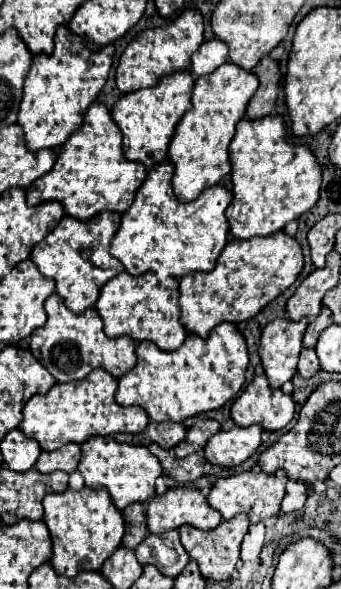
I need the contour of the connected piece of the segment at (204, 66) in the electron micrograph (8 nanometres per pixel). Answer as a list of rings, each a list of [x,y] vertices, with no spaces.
[[[218,39],[206,41],[192,55],[192,73],[196,77],[212,73],[214,69],[218,69],[226,61],[228,61],[228,47],[222,41],[218,41]]]

